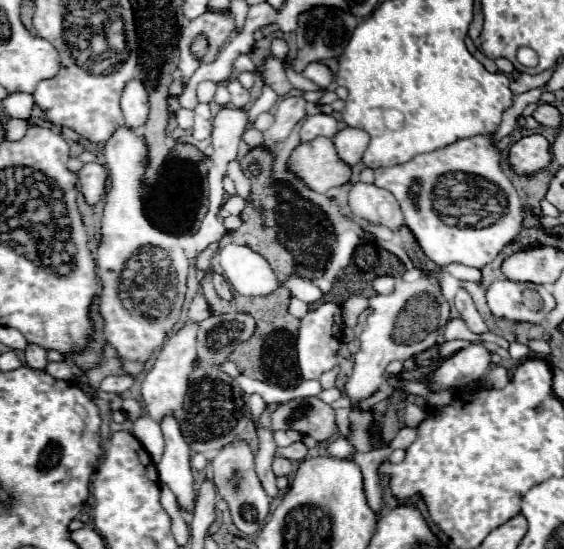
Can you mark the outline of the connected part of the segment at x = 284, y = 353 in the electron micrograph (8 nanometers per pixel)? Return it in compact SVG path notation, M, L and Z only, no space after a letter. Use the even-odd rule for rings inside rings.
M278 289L272 293L272 297L242 297L234 295L232 301L222 301L216 297L216 293L208 293L210 299L210 311L214 315L220 313L250 313L256 319L256 333L248 341L240 343L228 359L238 367L240 373L254 377L258 381L278 385L278 387L292 387L300 381L300 369L298 369L298 359L296 359L296 335L300 327L300 319L292 317L288 313L288 299L290 291L288 289Z

